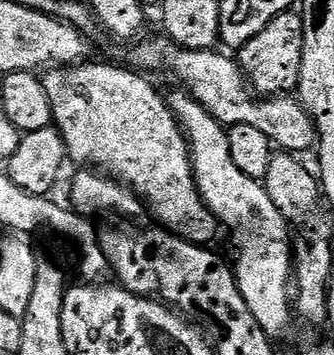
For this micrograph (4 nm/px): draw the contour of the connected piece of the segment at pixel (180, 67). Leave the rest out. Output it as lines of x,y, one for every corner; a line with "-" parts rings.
159,33
156,39
147,39
144,43
138,43
136,42
134,45
131,45
136,45
136,47
131,47
127,51
128,61
126,60
126,62
132,68
138,69
143,73
151,73
147,71
168,71
179,82
176,84
182,85
187,94
192,99
196,99
224,127
230,129
238,125
238,123
241,125
254,125
255,128
261,129
261,133
265,133
265,137
269,137
271,144
283,153
300,153
299,151
307,151
310,147
312,150
313,144
316,142
315,126
309,117
309,113
299,104
298,98
256,98
247,80
243,78
243,70
239,68
238,62
232,56
230,59
227,55
218,55
218,50
215,49
198,51
197,49
189,49
188,47
178,47
173,40
167,38
166,34
163,33

